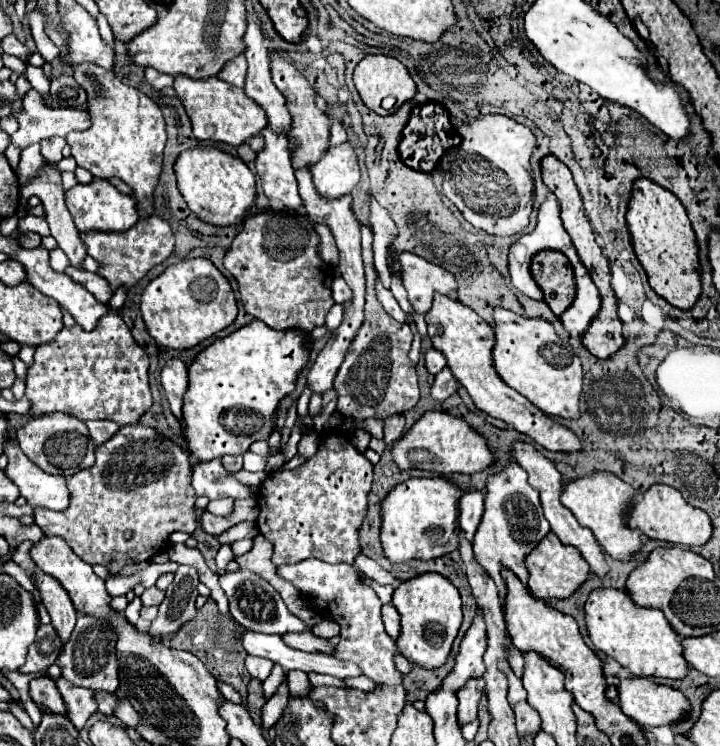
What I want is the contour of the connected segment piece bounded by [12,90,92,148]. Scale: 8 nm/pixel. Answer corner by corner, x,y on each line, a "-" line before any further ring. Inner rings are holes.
36,90
26,92
22,106
24,110
16,114
20,128
12,134
12,142
18,148
26,148
44,138
66,136
74,130
88,130
92,126
88,110
50,108
42,104
42,96

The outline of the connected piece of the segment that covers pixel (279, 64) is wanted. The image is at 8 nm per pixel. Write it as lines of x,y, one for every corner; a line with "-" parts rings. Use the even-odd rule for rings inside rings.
272,52
270,54
270,70
272,70
272,80
274,80
276,88
286,96
286,106
290,108
290,114
294,120
292,144
296,146
296,150
292,152
292,166
294,168
304,168
304,166
310,168
322,158
322,154
330,146
330,120
318,108
318,104
316,104
318,94
314,92
314,88
306,80
306,76
298,72
296,66
292,66
288,60
284,60
278,52

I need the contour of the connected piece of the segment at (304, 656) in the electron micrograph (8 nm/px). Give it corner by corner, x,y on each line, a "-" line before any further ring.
244,632
244,648
252,656
268,658
274,664
282,666
284,672
290,670
302,670
302,672
318,672
318,674
330,674
338,678
350,678
350,676
362,676
362,670
348,660
340,660
336,656
326,654
310,654
302,650
294,650
288,644
284,644
282,636
270,636
270,634
254,634

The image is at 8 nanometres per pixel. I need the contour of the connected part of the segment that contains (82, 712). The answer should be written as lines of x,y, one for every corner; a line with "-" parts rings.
58,678
55,681
66,706
68,706
68,718
70,722
82,730
86,720
98,710
98,704
94,700
94,692
88,690
88,688
80,688
80,686
74,686
70,684
68,680
64,678

